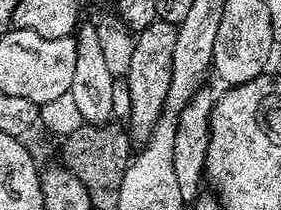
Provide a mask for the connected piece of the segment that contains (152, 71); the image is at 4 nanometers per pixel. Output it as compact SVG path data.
M157 18L149 26L138 29L134 43L132 61L125 75L132 102L129 133L132 141L145 142L150 138L153 126L165 106L165 94L169 94L169 78L173 78L173 46L177 46L177 27Z

